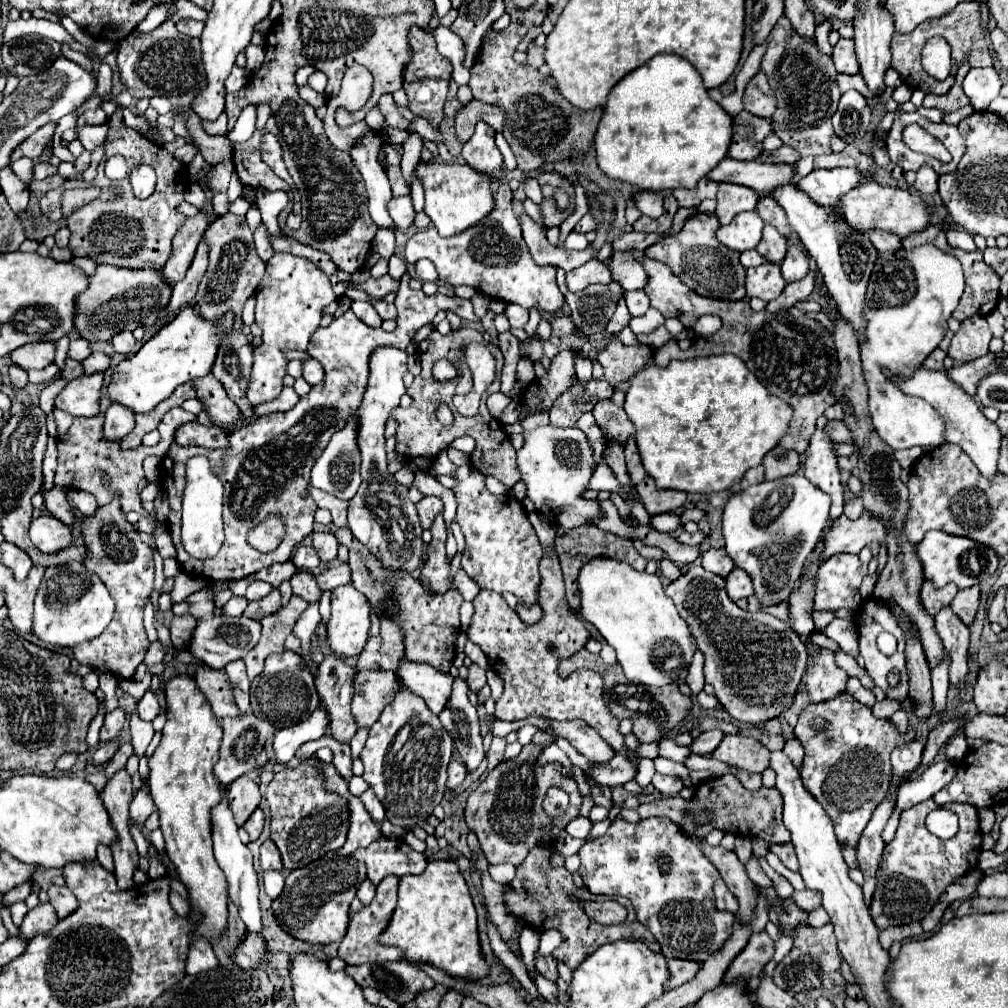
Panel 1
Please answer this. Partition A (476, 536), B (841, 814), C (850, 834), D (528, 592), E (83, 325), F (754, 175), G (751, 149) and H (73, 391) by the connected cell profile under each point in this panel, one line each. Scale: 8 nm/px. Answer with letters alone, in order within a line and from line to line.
A D
B C
E
F
G
H

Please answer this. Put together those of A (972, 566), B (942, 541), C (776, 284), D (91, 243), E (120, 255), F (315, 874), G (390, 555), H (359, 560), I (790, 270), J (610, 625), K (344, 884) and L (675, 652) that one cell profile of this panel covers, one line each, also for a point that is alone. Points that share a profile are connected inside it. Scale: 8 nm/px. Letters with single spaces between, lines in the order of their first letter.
A B
C
D E
F K
G
H
I
J L

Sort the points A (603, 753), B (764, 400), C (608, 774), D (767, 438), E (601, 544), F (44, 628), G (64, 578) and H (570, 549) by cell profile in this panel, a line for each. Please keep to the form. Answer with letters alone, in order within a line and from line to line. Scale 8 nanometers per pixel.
A
B D
C
E H
F G

